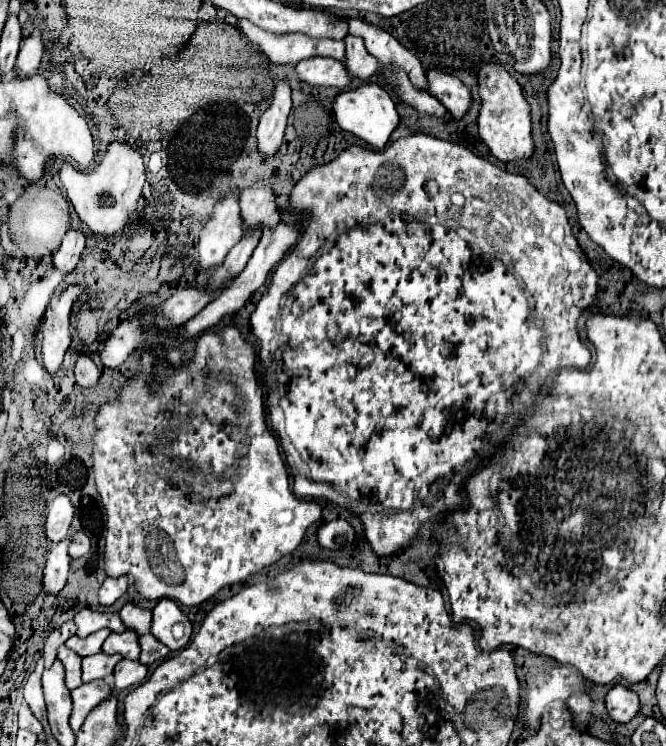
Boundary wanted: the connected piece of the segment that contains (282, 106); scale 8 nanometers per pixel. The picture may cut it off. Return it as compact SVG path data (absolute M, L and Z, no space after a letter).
M280 81L274 89L270 107L262 113L260 125L258 125L258 151L264 155L274 155L284 139L286 119L292 109L290 101L290 85L286 81Z

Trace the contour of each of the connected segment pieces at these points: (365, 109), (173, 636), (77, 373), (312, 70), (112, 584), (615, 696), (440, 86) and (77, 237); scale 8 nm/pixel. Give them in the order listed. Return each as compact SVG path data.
M364 83L360 85L358 89L348 89L348 91L342 91L336 99L334 99L334 115L336 115L336 121L338 125L352 133L354 137L366 141L370 147L374 149L382 149L392 131L398 127L400 123L400 117L398 117L398 111L396 111L396 105L394 101L390 99L390 95L376 83Z
M164 599L164 601L158 601L156 609L152 611L150 633L160 643L164 643L170 651L180 651L190 641L192 625L174 601Z
M84 351L78 353L76 365L74 365L74 377L80 387L92 387L100 379L100 371L98 371L96 363Z
M310 57L296 65L296 73L302 81L312 87L336 87L346 89L350 85L350 75L342 61L330 57Z
M108 577L98 591L98 603L110 607L116 599L120 599L126 593L126 589L128 589L128 577L116 577L116 579Z
M614 685L606 695L606 711L616 723L628 723L640 709L638 695L624 685Z
M428 71L428 85L430 93L438 97L438 101L456 117L464 119L464 115L472 107L472 93L470 89L454 75L442 73L442 71Z
M70 229L70 231L64 235L58 253L52 257L52 267L58 269L58 271L64 273L64 275L70 273L70 271L78 265L84 247L86 247L86 235Z

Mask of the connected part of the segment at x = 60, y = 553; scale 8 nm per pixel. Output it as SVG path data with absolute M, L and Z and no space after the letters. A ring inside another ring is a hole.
M68 539L60 541L48 555L46 567L44 567L44 593L46 595L58 595L66 583L68 577L68 565L70 557L66 553L68 549Z

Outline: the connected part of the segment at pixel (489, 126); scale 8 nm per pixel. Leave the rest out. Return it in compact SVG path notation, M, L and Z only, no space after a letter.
M486 65L478 75L482 109L478 115L478 129L482 141L488 145L490 153L502 161L528 161L534 153L532 123L530 123L530 105L524 99L520 85L502 65Z

